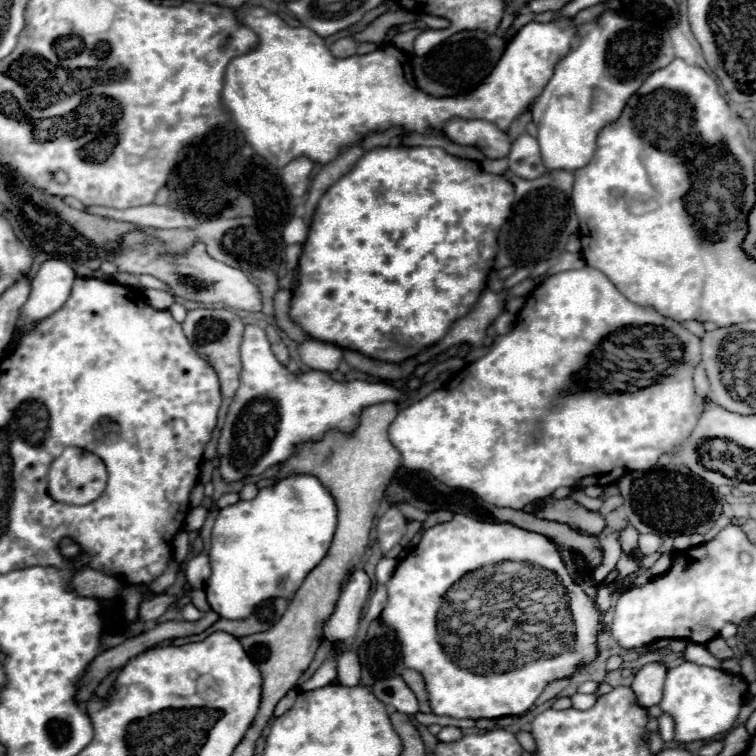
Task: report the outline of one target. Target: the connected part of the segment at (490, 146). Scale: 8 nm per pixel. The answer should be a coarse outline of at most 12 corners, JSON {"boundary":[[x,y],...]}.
{"boundary":[[450,120],[444,132],[486,158],[506,158],[508,134],[484,120]]}

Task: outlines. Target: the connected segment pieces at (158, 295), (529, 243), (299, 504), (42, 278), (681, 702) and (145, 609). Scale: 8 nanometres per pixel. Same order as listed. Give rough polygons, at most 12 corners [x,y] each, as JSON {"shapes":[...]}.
{"shapes":[[[146,290],[148,304],[166,310],[174,302],[172,292]],[[572,172],[514,186],[494,268],[554,260],[578,230]],[[294,474],[218,512],[205,593],[246,620],[292,600],[336,530]],[[46,260],[22,308],[20,334],[56,312],[76,274],[64,260]],[[682,662],[660,708],[678,742],[734,726],[744,676]],[[160,594],[140,604],[138,618],[156,622],[174,596]]]}

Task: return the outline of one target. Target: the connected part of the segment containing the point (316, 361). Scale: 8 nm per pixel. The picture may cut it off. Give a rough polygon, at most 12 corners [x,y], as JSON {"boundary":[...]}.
{"boundary":[[310,338],[300,344],[308,368],[330,372],[342,348]]}

